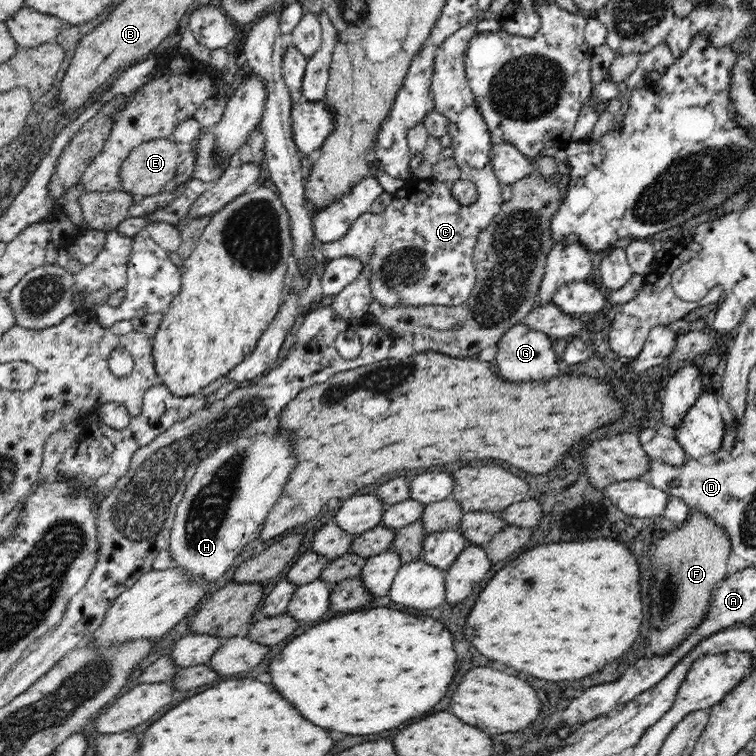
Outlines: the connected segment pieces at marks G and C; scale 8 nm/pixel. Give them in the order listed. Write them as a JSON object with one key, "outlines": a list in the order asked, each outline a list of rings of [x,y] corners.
{"outlines":[[[[518,324],[510,328],[496,346],[496,372],[502,376],[506,382],[528,382],[528,380],[538,380],[546,374],[546,370],[552,364],[559,363],[559,357],[554,354],[552,340],[544,332],[532,329],[526,324]]],[[[471,22],[468,26],[464,26],[460,30],[457,30],[452,36],[449,36],[437,50],[435,56],[435,71],[433,74],[433,81],[431,82],[431,93],[435,98],[435,110],[440,114],[444,115],[449,124],[449,134],[451,136],[451,148],[454,150],[454,159],[458,163],[458,166],[461,170],[462,178],[469,179],[475,183],[477,187],[477,199],[469,205],[460,204],[454,197],[451,192],[451,184],[453,181],[442,182],[436,180],[434,177],[430,177],[427,179],[417,180],[410,178],[406,180],[404,186],[399,188],[396,192],[394,192],[393,199],[391,203],[386,207],[386,210],[380,214],[373,214],[370,211],[367,213],[361,214],[350,226],[350,230],[346,232],[346,236],[340,238],[340,240],[336,240],[334,242],[320,243],[317,248],[318,257],[320,260],[326,262],[331,261],[344,256],[357,256],[363,264],[367,264],[369,268],[371,268],[370,282],[371,282],[371,293],[372,297],[374,297],[374,301],[378,301],[380,305],[384,305],[386,307],[394,307],[399,303],[404,303],[404,305],[428,305],[428,304],[436,304],[436,305],[444,305],[444,306],[459,306],[462,305],[468,298],[470,297],[470,293],[475,285],[476,271],[474,270],[474,265],[472,264],[472,254],[474,254],[474,246],[477,242],[478,234],[480,234],[481,230],[484,230],[488,224],[493,220],[494,216],[500,212],[503,200],[501,195],[501,182],[499,178],[496,176],[494,172],[492,163],[491,163],[491,152],[493,149],[493,144],[491,139],[491,132],[484,122],[484,118],[482,117],[479,108],[477,107],[477,102],[472,92],[472,89],[469,85],[469,78],[466,76],[466,69],[464,64],[464,57],[467,46],[469,45],[470,39],[473,36],[478,34],[478,29],[476,22]]]]}

